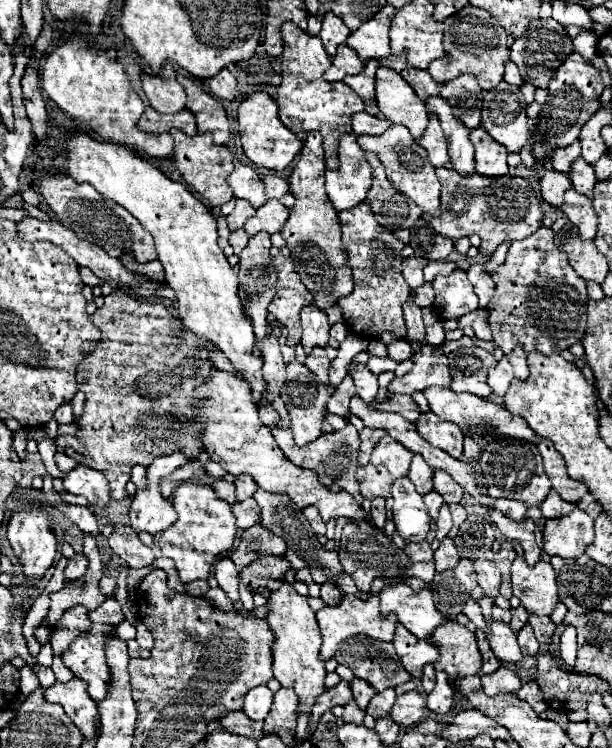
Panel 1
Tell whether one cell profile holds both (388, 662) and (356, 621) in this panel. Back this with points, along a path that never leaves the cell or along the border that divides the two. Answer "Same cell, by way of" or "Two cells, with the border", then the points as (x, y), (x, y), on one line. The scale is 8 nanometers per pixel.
Two cells, with the border (334, 656), (338, 647), (346, 639), (360, 636), (361, 634), (367, 635), (373, 640), (392, 642)

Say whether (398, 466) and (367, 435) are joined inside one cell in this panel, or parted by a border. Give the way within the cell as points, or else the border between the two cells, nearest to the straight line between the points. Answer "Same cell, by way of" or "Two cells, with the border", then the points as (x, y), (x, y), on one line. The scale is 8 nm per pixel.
Two cells, with the border (359, 466), (364, 466), (365, 464), (369, 463), (374, 447), (376, 447), (378, 441), (386, 433)

